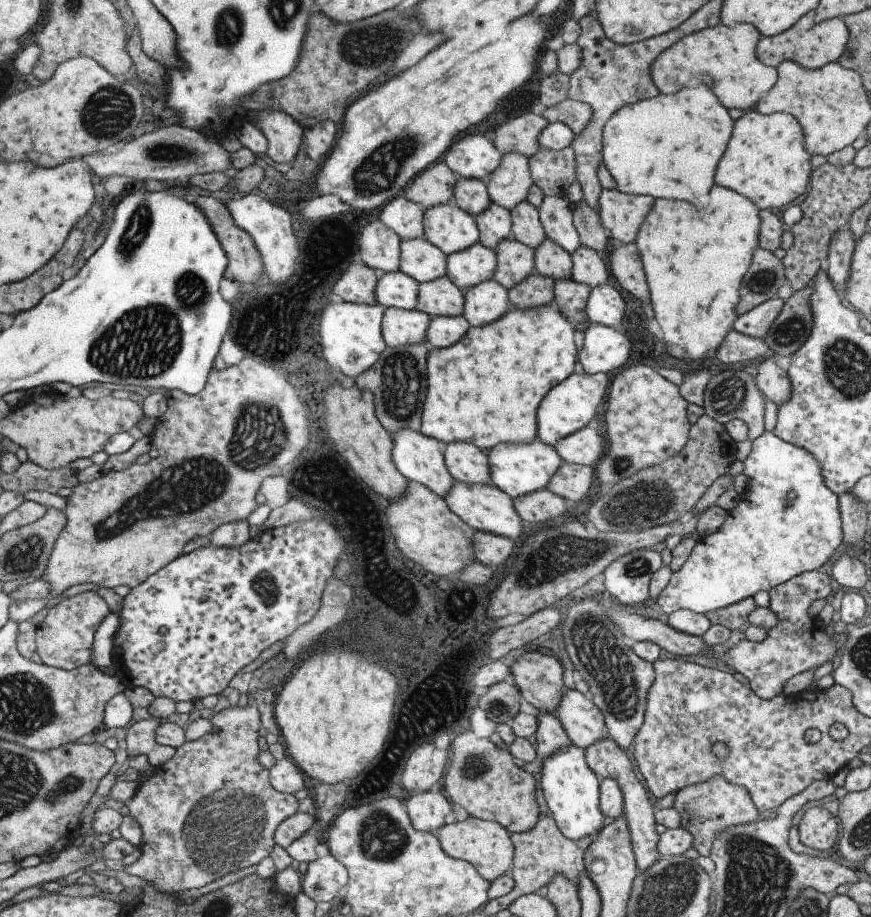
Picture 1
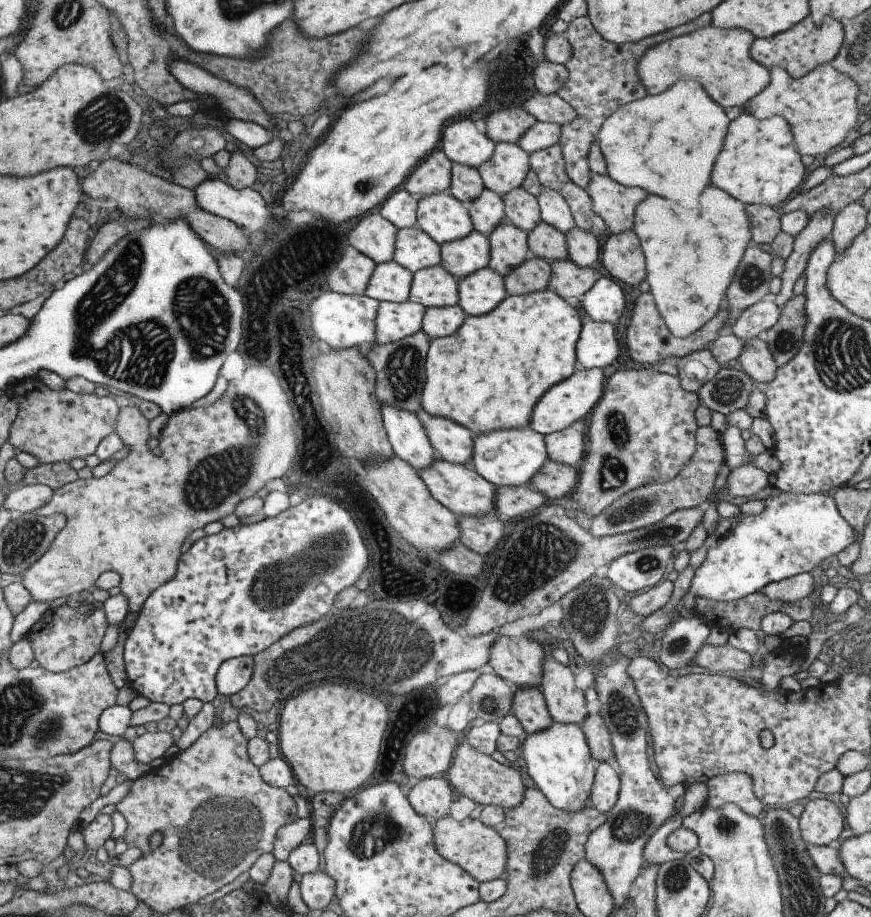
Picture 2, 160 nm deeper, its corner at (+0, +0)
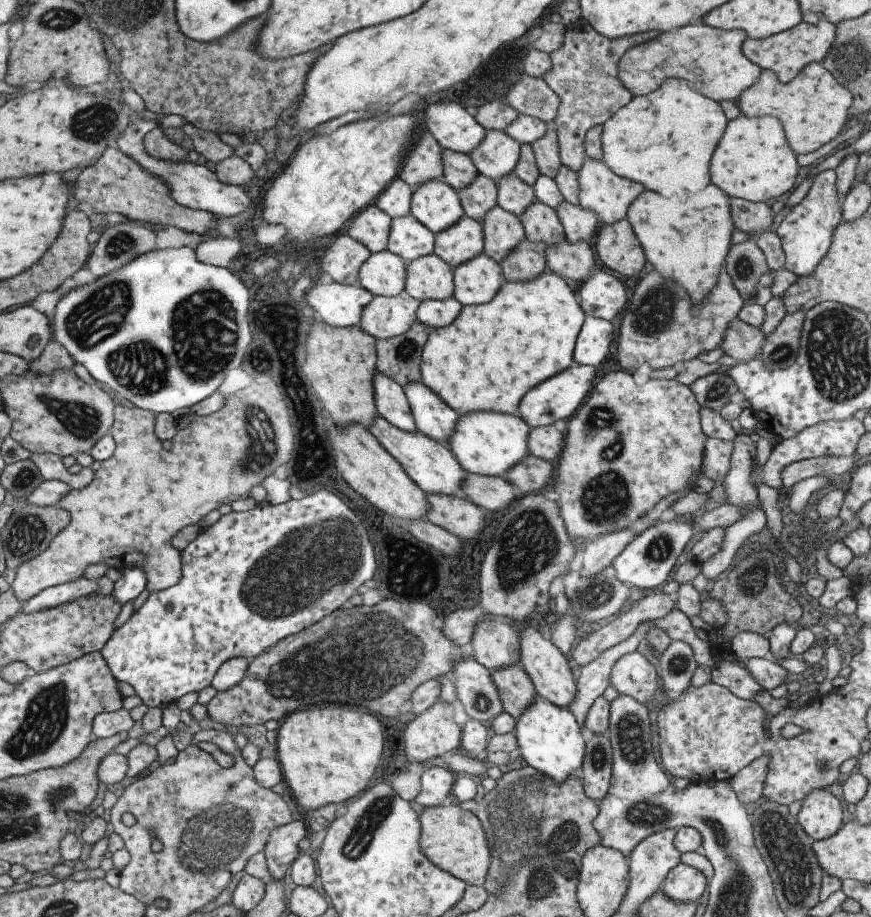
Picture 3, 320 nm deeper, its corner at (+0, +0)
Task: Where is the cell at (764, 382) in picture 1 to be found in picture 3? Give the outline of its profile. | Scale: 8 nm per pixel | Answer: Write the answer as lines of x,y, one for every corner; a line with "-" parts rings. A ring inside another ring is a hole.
738,317
733,318
723,334
720,348
725,356
741,362
760,359
756,352
760,348
761,342
766,339
761,330
741,322

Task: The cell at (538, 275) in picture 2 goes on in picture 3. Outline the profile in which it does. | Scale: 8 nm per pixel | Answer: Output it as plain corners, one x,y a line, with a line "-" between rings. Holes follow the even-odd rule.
523,238
517,248
498,263
502,278
507,282
527,282
541,276
547,270
545,247
543,242
529,242

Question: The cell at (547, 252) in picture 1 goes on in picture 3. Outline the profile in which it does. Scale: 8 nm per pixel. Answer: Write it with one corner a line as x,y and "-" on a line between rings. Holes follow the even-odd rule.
539,201
533,202
518,219
523,226
524,238
529,242
551,246
564,240
564,231
556,213

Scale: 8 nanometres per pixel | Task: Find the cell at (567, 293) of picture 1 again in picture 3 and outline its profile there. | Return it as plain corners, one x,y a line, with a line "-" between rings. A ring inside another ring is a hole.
563,240
545,247
546,269
561,276
570,286
577,282
583,284
591,276
589,271
593,266
593,254
586,242
569,244

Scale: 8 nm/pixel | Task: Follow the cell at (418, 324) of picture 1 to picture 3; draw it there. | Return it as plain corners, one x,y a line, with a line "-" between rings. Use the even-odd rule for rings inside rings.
404,291
393,298
375,295
363,308
358,326
375,342
395,338
416,321
417,306
419,302

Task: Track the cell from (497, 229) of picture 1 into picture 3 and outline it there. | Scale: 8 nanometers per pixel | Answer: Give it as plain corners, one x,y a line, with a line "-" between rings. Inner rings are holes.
481,174
473,178
469,186
456,191
464,216
481,223
483,216
497,206
497,190
493,181

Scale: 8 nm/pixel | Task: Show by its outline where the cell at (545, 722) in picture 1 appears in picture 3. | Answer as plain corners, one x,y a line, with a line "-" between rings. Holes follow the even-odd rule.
519,662
490,671
490,677
496,686
502,710
516,719
536,694
530,678

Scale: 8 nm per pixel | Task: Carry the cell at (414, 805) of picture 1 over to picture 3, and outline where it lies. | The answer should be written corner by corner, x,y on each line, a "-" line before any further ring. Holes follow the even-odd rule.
430,767
420,775
420,789
416,796
420,807
441,805
443,799
450,794
454,774
445,767

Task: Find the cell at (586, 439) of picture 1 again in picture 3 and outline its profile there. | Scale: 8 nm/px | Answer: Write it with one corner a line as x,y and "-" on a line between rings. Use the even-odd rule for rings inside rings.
552,425
530,428
529,434
527,434
529,455
551,463
556,463
559,460
563,442
565,442
564,434

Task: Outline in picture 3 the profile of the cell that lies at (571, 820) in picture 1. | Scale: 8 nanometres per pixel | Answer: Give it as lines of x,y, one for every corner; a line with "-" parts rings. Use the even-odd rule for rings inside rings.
535,696
531,702
514,719
513,736
522,758
527,765
539,771
539,775
551,779
554,783
567,782
578,776
583,766
585,754
585,734
579,729
575,718
569,710

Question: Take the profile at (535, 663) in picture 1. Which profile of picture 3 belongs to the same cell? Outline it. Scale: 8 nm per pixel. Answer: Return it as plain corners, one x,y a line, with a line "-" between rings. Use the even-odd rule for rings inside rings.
498,618
477,621
467,648
472,659
490,671
518,662
518,634

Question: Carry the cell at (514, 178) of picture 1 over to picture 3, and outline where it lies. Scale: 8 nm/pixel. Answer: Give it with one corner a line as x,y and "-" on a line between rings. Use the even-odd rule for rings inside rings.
487,130
479,146
467,155
476,172
497,184
499,178
511,174
519,160
520,145
502,131

